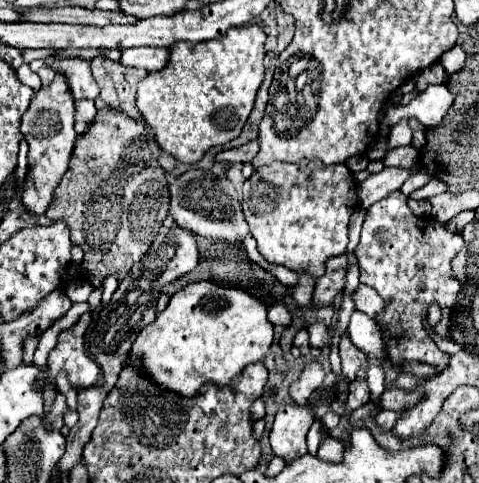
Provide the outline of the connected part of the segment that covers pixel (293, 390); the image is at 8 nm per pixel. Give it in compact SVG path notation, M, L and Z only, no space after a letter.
M310 361L310 363L306 363L304 371L300 373L300 377L290 385L290 395L292 395L292 399L294 399L296 403L302 403L302 405L308 403L310 395L322 387L324 377L326 377L326 373L324 373L324 367L322 367L320 361Z

